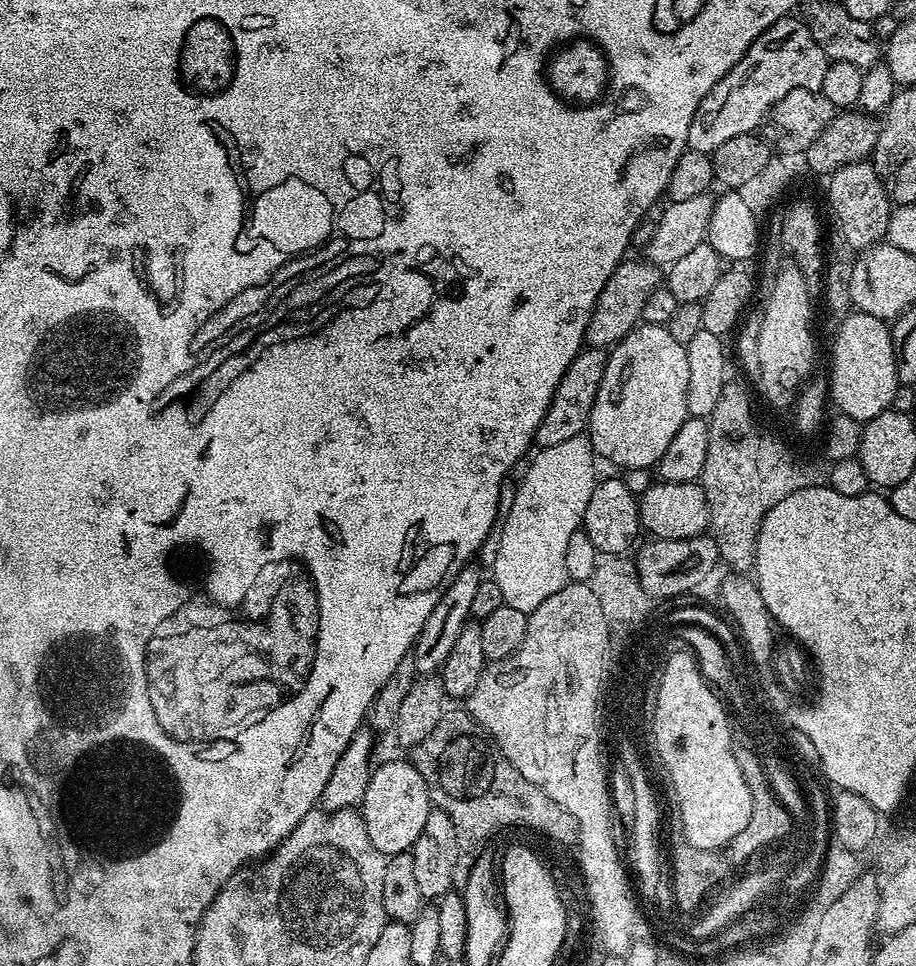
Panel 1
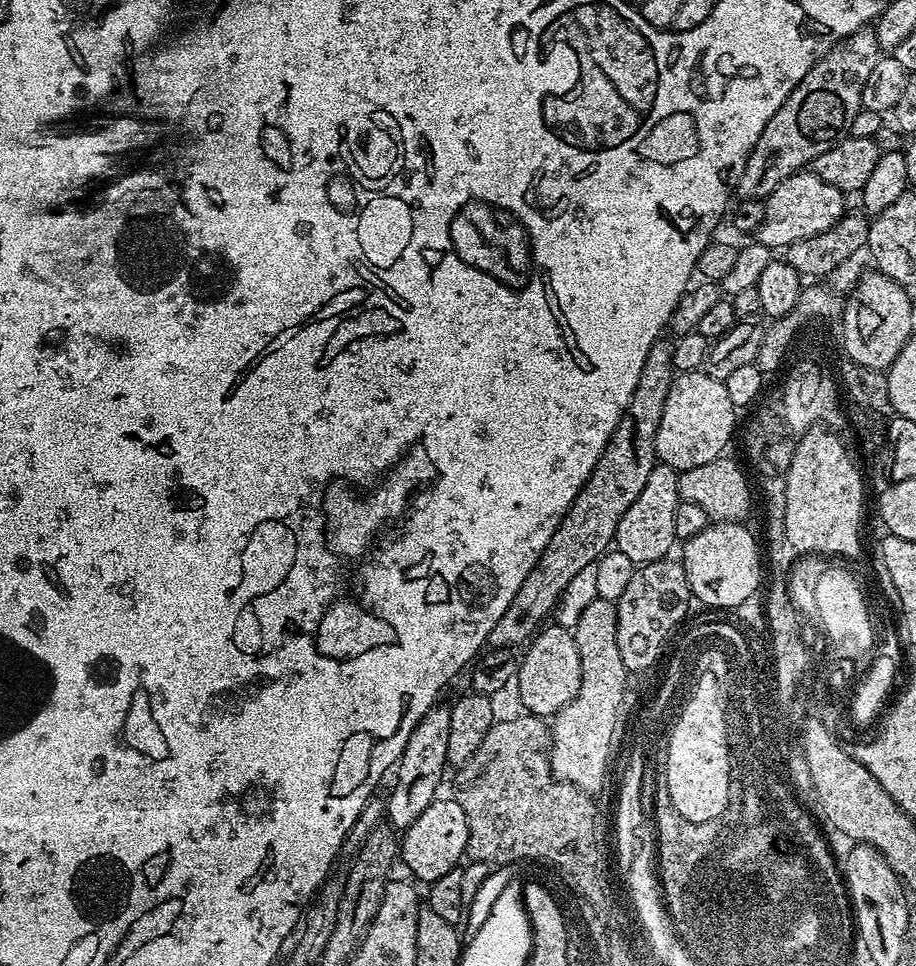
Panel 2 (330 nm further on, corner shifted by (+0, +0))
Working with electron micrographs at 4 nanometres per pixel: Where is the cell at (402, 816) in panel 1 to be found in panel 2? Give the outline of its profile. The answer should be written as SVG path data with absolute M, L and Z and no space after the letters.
M438 798L434 802L430 802L430 806L426 806L426 810L422 810L422 814L417 820L403 829L402 839L398 844L398 856L404 864L417 876L417 881L431 882L442 878L442 874L450 874L452 868L457 867L465 859L468 850L468 823L466 822L466 810L462 810L462 806L458 806L458 802L454 798Z

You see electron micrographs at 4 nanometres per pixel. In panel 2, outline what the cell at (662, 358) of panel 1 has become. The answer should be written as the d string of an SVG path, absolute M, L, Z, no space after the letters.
M682 372L673 379L670 394L666 394L666 406L662 410L662 422L656 435L656 458L659 463L668 464L677 473L714 462L725 455L732 431L736 428L738 410L726 394L724 381L710 378L707 372Z

